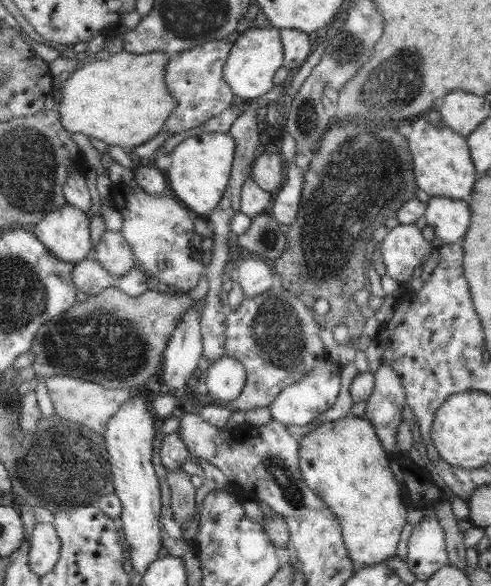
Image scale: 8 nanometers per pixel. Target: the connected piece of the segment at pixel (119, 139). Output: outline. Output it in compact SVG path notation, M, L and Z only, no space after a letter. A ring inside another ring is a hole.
M122 51L100 57L85 64L82 69L73 69L70 77L63 81L63 97L54 98L61 114L62 127L68 133L81 133L96 138L108 145L133 148L154 139L166 125L167 117L177 107L177 100L169 94L165 82L166 68L172 55L165 53L143 53L141 55Z

